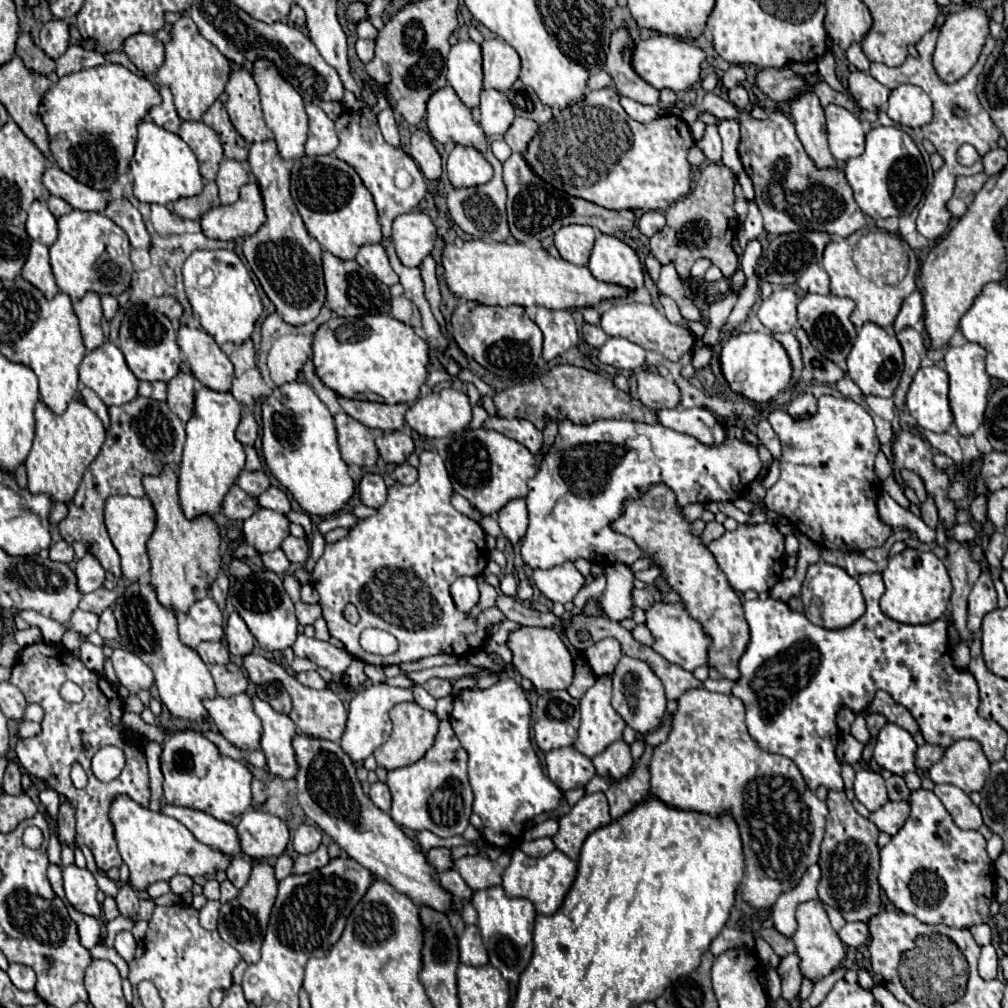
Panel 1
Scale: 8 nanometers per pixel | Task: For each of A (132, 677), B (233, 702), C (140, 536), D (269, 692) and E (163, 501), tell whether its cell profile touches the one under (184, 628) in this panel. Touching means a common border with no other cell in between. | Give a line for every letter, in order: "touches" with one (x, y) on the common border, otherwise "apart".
A: apart
B: apart
C: apart
D: apart
E: touches (192, 603)

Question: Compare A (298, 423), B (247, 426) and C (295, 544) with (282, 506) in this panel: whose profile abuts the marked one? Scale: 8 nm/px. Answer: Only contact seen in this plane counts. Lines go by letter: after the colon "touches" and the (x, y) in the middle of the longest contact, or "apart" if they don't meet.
A: touches (287, 493)
B: apart
C: apart

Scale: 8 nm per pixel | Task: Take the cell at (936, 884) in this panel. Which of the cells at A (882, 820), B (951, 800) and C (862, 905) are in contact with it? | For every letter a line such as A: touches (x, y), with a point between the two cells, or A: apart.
A: touches (906, 819)
B: touches (950, 813)
C: touches (878, 869)

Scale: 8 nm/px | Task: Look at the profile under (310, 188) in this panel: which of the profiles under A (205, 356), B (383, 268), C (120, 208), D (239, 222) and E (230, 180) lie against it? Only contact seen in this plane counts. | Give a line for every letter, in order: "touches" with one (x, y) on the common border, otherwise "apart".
A: apart
B: touches (364, 245)
C: apart
D: apart
E: apart

